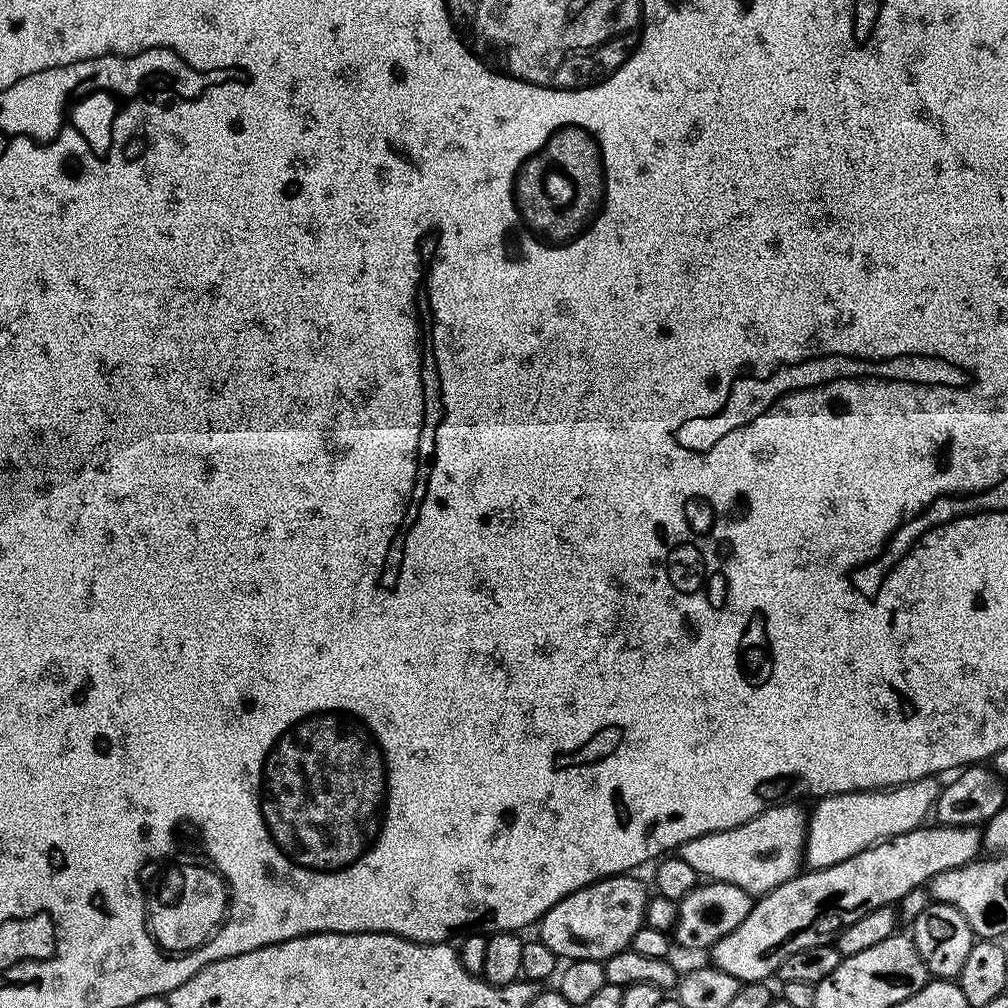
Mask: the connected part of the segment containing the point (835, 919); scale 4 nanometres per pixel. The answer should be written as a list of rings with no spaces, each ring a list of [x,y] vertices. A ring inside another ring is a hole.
[[[945,824],[928,827],[891,836],[829,868],[801,871],[793,880],[764,893],[739,925],[712,945],[711,967],[726,970],[726,974],[734,974],[734,978],[746,984],[767,981],[767,976],[779,973],[790,954],[833,943],[842,926],[858,922],[870,910],[899,905],[910,890],[923,888],[932,877],[966,866],[981,855],[979,827],[955,828]]]

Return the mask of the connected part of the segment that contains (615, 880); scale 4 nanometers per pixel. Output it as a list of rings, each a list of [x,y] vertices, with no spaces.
[[[621,874],[618,876],[605,876],[594,884],[587,884],[579,888],[574,894],[562,898],[562,902],[555,904],[545,916],[538,921],[538,938],[550,950],[554,950],[557,958],[565,961],[573,960],[598,960],[606,961],[614,954],[625,951],[631,945],[634,934],[638,929],[645,927],[644,911],[648,908],[650,892],[644,889],[640,880],[635,880],[635,875]]]

